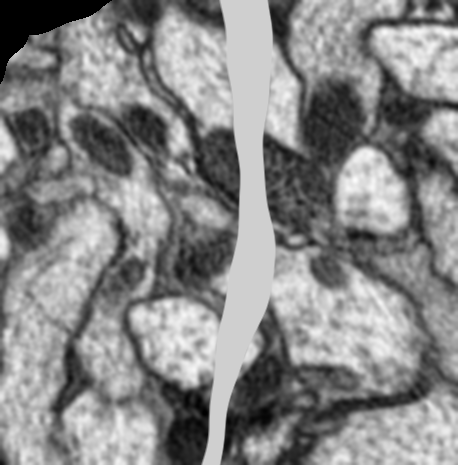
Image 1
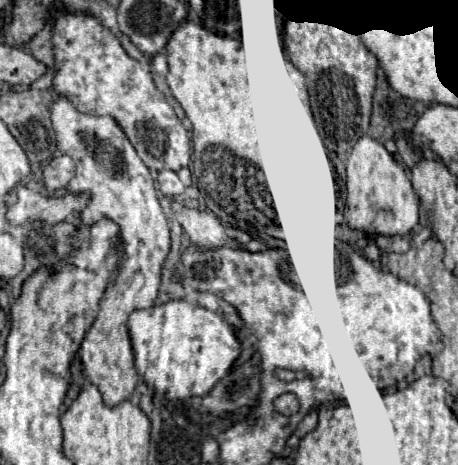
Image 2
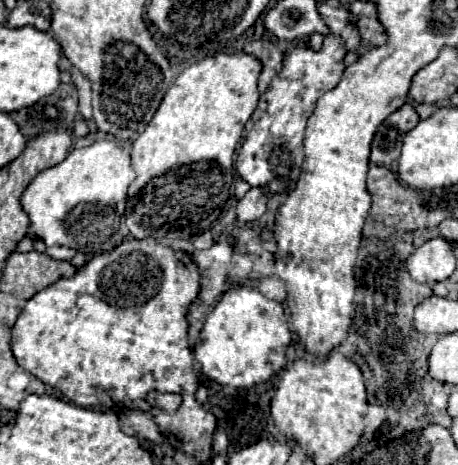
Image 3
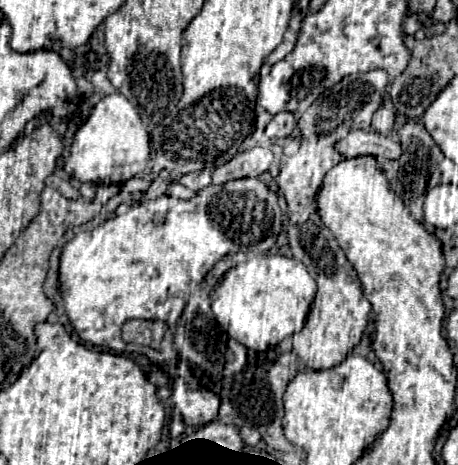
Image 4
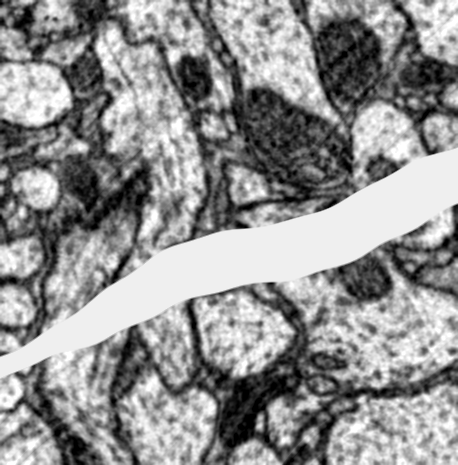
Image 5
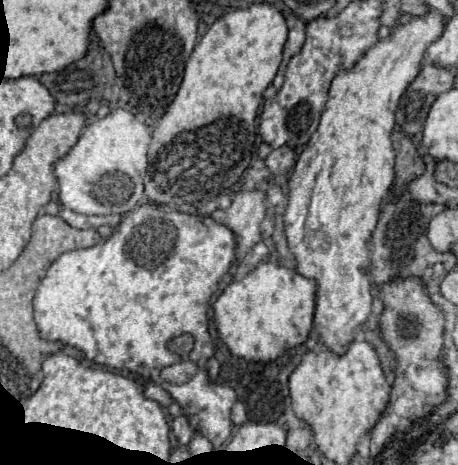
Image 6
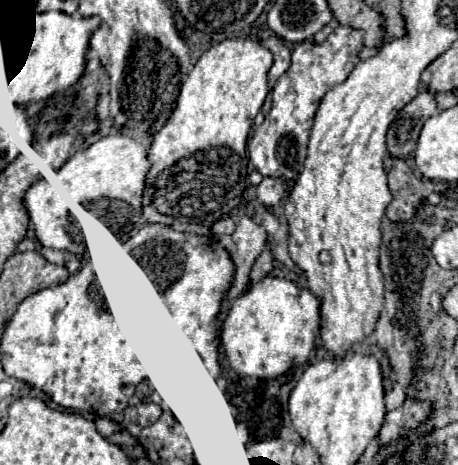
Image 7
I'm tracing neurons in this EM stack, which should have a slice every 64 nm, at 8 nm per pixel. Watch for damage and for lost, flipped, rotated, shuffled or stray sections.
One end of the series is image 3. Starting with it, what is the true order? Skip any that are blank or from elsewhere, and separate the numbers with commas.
3, 7, 6, 5, 2, 1, 4

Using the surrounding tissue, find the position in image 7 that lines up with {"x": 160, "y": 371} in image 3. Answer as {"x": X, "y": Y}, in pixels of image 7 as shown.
{"x": 139, "y": 382}

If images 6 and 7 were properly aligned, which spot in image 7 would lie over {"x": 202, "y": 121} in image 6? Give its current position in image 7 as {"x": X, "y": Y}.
{"x": 200, "y": 142}

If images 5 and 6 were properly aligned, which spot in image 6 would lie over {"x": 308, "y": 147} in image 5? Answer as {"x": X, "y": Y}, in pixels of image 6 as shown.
{"x": 194, "y": 156}

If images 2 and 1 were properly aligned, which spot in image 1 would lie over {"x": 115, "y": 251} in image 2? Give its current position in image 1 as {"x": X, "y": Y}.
{"x": 110, "y": 243}

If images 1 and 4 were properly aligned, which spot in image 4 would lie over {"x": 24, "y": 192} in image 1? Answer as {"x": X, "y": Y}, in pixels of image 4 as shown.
{"x": 410, "y": 159}

